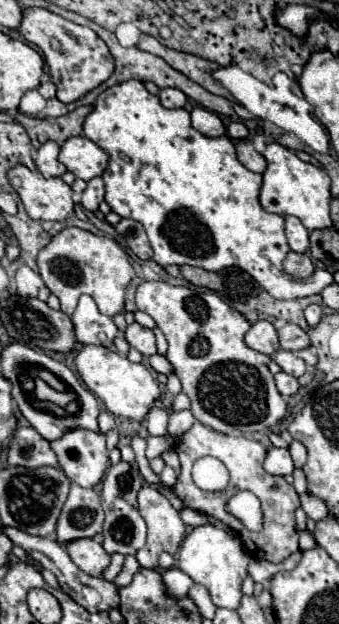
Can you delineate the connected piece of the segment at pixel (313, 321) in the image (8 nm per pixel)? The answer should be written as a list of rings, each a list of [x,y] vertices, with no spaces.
[[[312,304],[312,306],[308,306],[308,308],[304,310],[304,316],[306,316],[306,322],[308,322],[310,330],[312,330],[312,328],[318,326],[318,322],[320,322],[320,318],[322,318],[322,308],[320,308],[318,304]]]

